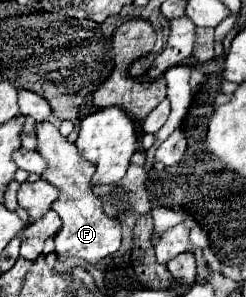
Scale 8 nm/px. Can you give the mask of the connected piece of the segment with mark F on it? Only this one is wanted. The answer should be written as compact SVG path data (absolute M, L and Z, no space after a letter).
M51 122L37 124L37 140L37 152L49 162L49 168L41 174L41 178L59 190L59 200L53 204L53 210L63 220L63 228L55 234L57 256L61 260L73 256L89 264L97 264L103 258L115 254L121 246L121 224L103 212L103 202L93 192L91 176L95 174L95 166L81 158L77 146L61 136L61 132Z

